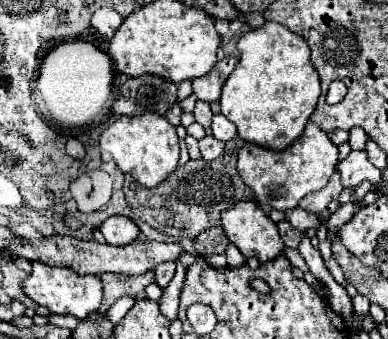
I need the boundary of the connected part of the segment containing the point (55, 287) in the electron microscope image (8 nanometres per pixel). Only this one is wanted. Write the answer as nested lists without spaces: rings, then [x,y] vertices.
[[[33,262],[31,274],[21,282],[23,292],[39,306],[45,306],[51,314],[69,314],[79,320],[97,312],[101,304],[101,280],[99,276],[79,276],[69,268],[51,268],[43,262]]]

